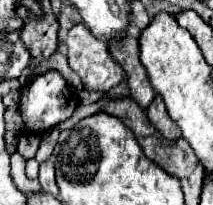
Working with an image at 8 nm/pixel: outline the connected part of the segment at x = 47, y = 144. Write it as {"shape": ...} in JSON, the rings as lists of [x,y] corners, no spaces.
{"shape":[[[53,129],[41,139],[39,148],[34,157],[39,163],[48,160],[52,156],[54,147],[58,142],[59,135],[60,131]]]}

